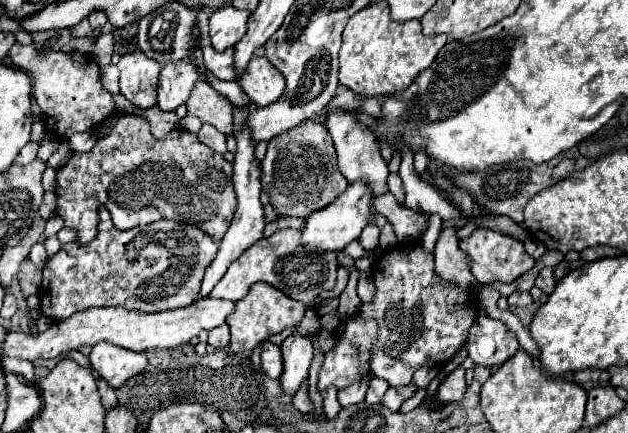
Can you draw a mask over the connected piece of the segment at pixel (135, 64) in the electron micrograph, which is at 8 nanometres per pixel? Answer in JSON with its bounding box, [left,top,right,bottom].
[117,50,161,108]

